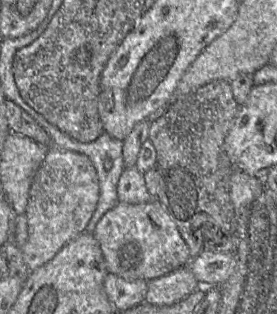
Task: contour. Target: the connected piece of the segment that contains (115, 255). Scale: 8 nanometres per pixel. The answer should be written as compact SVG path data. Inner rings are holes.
M155 198L142 204L118 202L101 217L92 234L100 245L107 271L127 280L149 281L186 266L191 260L176 224Z

